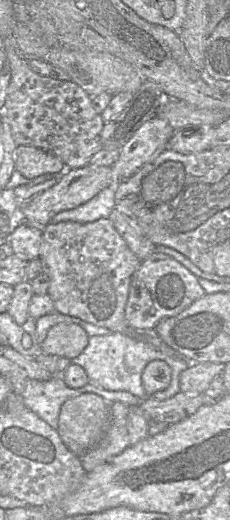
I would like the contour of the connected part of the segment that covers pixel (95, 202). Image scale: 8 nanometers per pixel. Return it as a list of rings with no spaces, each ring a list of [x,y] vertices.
[[[109,186],[101,190],[86,203],[70,210],[57,213],[50,223],[74,221],[89,223],[100,218],[108,218],[115,208],[115,186]]]

